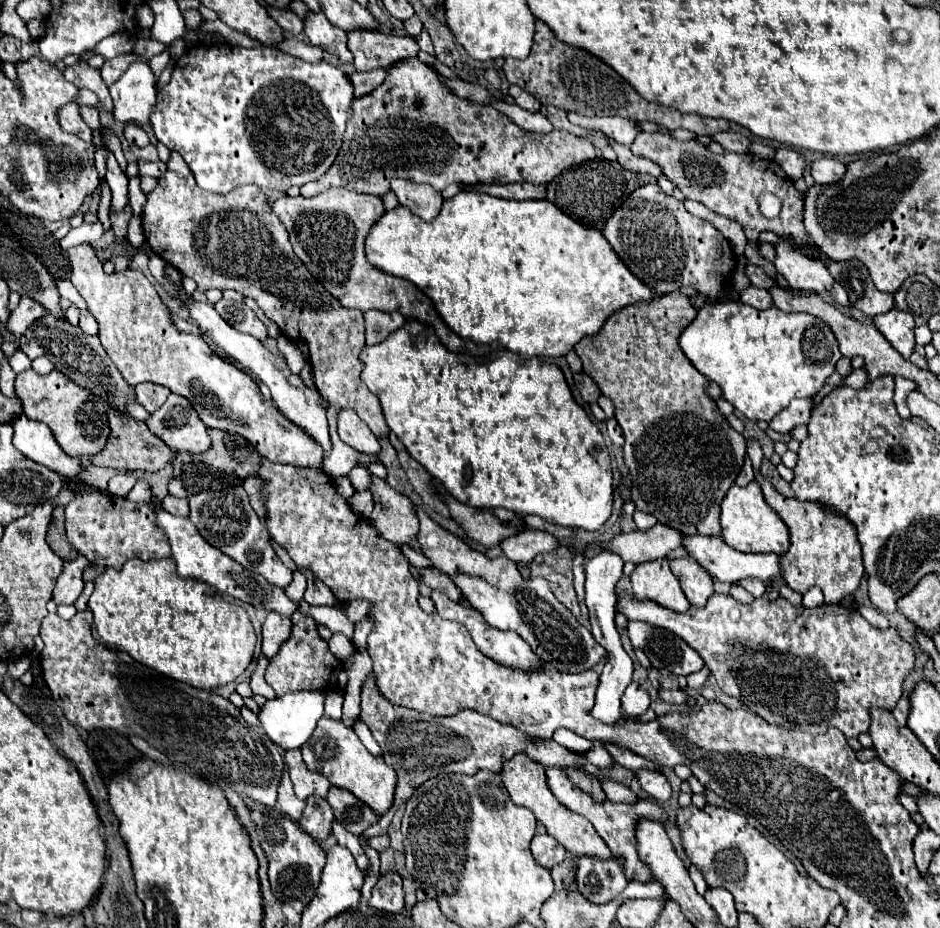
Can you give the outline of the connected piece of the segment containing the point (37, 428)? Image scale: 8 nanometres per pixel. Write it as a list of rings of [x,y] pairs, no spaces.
[[[21,415],[11,423],[11,427],[15,429],[13,445],[25,457],[29,457],[37,463],[43,463],[45,467],[49,467],[51,471],[55,471],[63,477],[77,477],[87,469],[83,465],[83,459],[69,457],[59,447],[51,429],[45,423],[33,421],[27,415]]]

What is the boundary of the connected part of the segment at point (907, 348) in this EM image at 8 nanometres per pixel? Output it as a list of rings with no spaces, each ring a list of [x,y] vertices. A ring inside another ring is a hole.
[[[895,307],[895,309],[887,311],[887,313],[875,315],[873,317],[873,323],[885,335],[885,339],[903,357],[909,359],[909,355],[913,353],[913,347],[915,347],[915,335],[913,335],[915,321],[913,321],[913,315]]]

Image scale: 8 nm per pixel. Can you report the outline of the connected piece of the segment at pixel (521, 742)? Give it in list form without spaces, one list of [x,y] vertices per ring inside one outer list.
[[[373,673],[367,675],[367,679],[361,687],[361,721],[371,729],[375,741],[383,749],[385,763],[391,769],[395,769],[395,773],[397,773],[397,787],[395,787],[393,807],[380,818],[377,825],[369,827],[359,836],[360,844],[370,860],[369,868],[364,875],[361,902],[366,902],[371,897],[371,890],[380,876],[379,854],[368,846],[366,840],[370,837],[387,834],[397,809],[403,807],[407,803],[407,799],[413,795],[413,791],[431,777],[437,777],[437,775],[443,775],[443,773],[475,775],[481,769],[489,769],[489,771],[497,773],[501,769],[501,759],[503,757],[511,757],[511,755],[515,755],[515,751],[527,751],[527,755],[531,755],[531,759],[539,761],[545,767],[569,767],[569,765],[587,767],[591,775],[597,775],[599,779],[603,779],[603,791],[607,793],[607,797],[611,801],[631,803],[631,801],[637,799],[637,795],[629,787],[603,777],[595,765],[587,763],[585,759],[581,759],[579,755],[567,751],[565,747],[557,745],[551,739],[547,739],[547,741],[545,739],[531,739],[529,735],[521,733],[521,731],[515,731],[513,727],[503,725],[503,723],[499,723],[499,721],[495,721],[487,715],[475,713],[471,709],[461,709],[451,717],[435,717],[435,715],[429,715],[429,713],[419,713],[419,711],[401,707],[401,705],[391,705],[379,693]]]

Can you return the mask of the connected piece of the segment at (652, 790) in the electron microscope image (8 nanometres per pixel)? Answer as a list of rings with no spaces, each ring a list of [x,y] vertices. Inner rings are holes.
[[[643,769],[637,773],[637,779],[639,779],[643,791],[647,791],[655,801],[667,801],[671,797],[671,785],[665,775]]]

